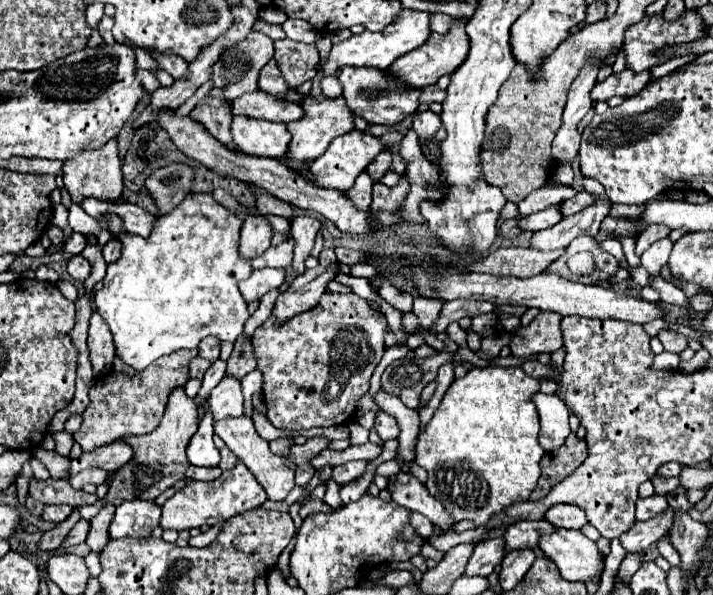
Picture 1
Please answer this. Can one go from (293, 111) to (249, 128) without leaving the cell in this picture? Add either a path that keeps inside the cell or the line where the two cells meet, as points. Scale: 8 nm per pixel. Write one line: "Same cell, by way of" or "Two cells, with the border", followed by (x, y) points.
Two cells, with the border (233, 116), (253, 117), (254, 119), (287, 124)

